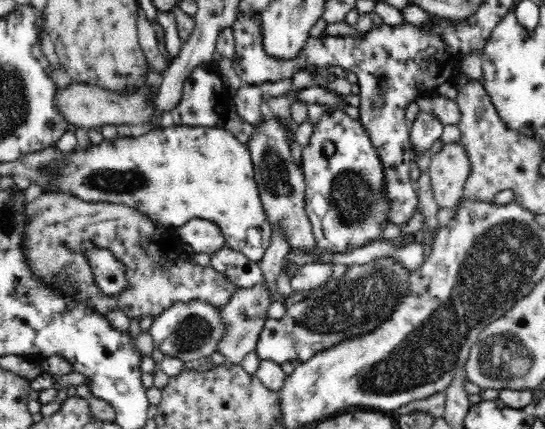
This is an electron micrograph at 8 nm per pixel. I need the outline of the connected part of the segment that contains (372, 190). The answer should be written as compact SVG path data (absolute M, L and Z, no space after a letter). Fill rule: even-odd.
M336 108L331 116L324 114L313 127L310 143L302 151L307 218L316 247L338 255L366 247L368 239L380 235L378 221L386 219L392 207L386 185L383 185L383 164L372 147L367 130L362 129L358 120ZM324 139L330 139L336 147L331 160L325 160L320 154Z

